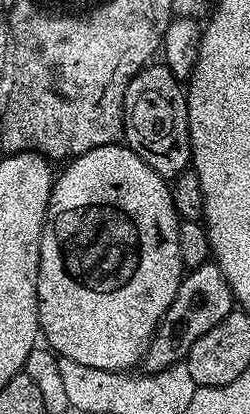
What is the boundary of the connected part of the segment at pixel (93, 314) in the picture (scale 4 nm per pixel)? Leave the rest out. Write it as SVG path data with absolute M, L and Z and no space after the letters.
M124 143L99 146L95 150L87 150L83 154L72 157L60 169L59 175L53 181L53 193L49 199L49 213L45 216L45 225L41 235L39 250L39 274L37 275L37 322L44 343L58 356L66 356L80 365L93 366L96 370L124 373L142 363L145 351L153 341L157 332L157 323L161 315L169 309L175 294L181 285L183 265L179 254L179 217L173 201L173 189L167 183L166 177L161 176L139 154L132 152Z

